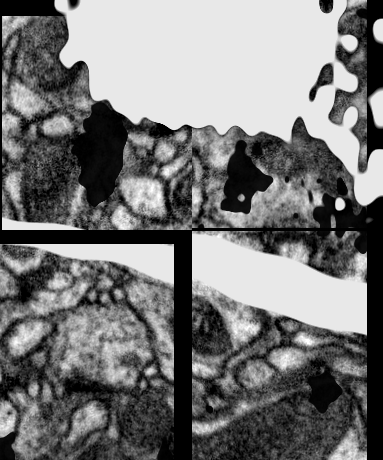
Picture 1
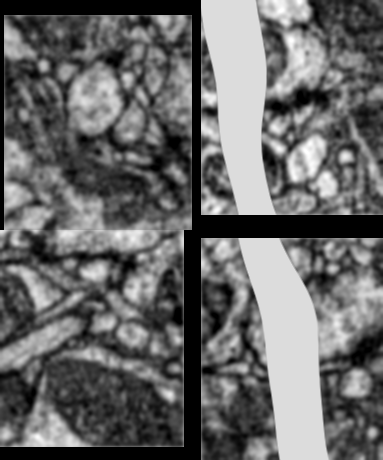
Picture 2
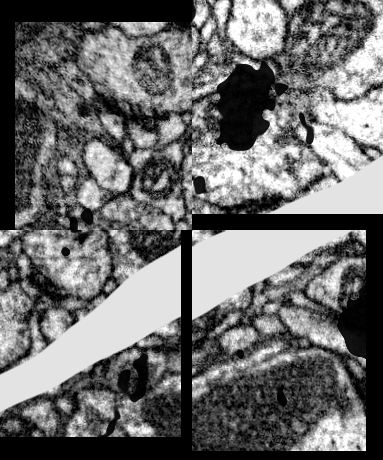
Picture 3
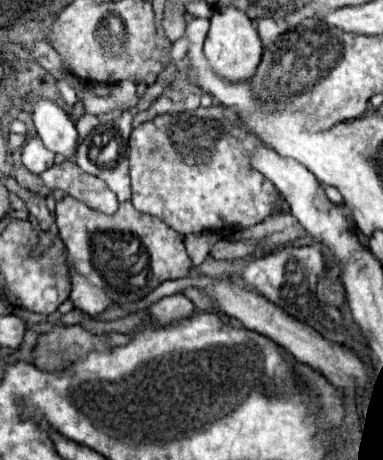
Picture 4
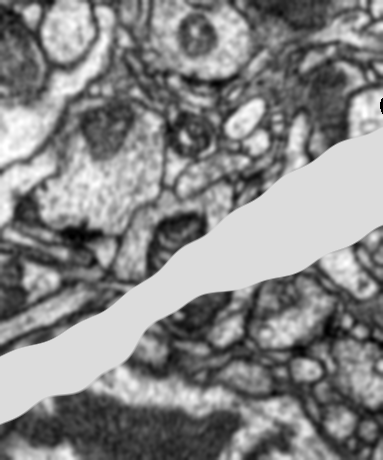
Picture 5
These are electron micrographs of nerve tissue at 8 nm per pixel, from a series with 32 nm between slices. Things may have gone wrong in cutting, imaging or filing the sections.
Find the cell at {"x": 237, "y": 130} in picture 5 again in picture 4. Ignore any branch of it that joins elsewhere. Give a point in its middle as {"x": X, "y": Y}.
{"x": 59, "y": 134}

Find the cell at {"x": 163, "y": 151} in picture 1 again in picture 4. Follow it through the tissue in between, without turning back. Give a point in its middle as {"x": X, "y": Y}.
{"x": 92, "y": 104}

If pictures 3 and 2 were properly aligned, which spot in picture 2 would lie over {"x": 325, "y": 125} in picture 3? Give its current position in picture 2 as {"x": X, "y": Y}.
{"x": 29, "y": 203}

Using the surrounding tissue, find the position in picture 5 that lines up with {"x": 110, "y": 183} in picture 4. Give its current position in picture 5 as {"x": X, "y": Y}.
{"x": 182, "y": 167}

